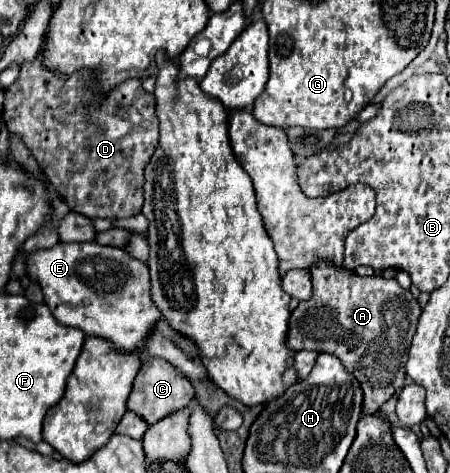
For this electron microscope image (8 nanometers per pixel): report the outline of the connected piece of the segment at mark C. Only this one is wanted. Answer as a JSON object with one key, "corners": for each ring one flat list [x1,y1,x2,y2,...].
{"corners":[[143,356,141,370,133,382,133,390,127,400,127,410,133,410,135,414,139,414,147,424,153,424,153,422,159,422,159,418,163,418,165,414,189,406,193,396,195,396,195,390,191,382,179,370,175,370,167,360]]}

